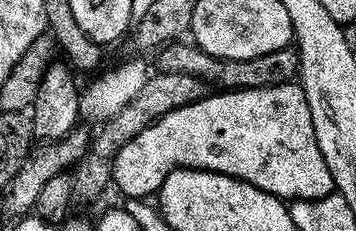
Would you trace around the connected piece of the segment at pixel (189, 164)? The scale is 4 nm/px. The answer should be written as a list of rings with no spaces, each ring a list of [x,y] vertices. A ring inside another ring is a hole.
[[[293,82],[283,87],[214,94],[201,99],[196,105],[168,113],[168,117],[153,123],[144,129],[144,133],[140,133],[140,137],[128,141],[128,145],[120,149],[114,162],[113,186],[119,187],[126,199],[146,201],[157,196],[167,177],[183,169],[227,175],[283,201],[316,201],[335,194],[332,173],[328,173],[328,165],[320,153],[312,125],[312,113],[308,109],[308,97],[302,86]]]

